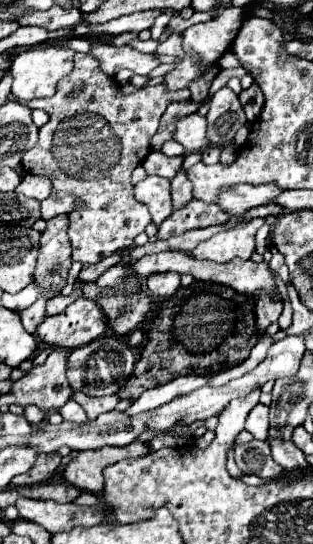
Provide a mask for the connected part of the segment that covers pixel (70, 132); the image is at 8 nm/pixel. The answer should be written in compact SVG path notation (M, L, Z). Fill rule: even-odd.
M76 53L72 75L66 75L58 81L56 93L52 97L33 99L32 103L28 103L30 107L44 109L50 115L50 121L40 129L40 141L36 143L36 147L32 147L22 155L22 167L28 173L50 177L52 191L70 191L80 201L80 205L76 205L74 211L68 215L70 217L68 237L72 241L74 261L80 261L84 265L98 263L116 249L134 245L134 237L142 233L144 227L150 223L148 209L134 199L134 185L130 183L130 177L136 165L142 163L142 157L146 157L146 153L150 151L148 139L156 133L158 121L166 111L166 107L172 101L184 101L184 99L190 99L188 89L170 93L160 85L138 89L132 95L122 95L118 91L116 79L98 73L98 65L94 65L94 59L90 55ZM70 85L72 85L70 91L80 87L78 97L68 95Z

